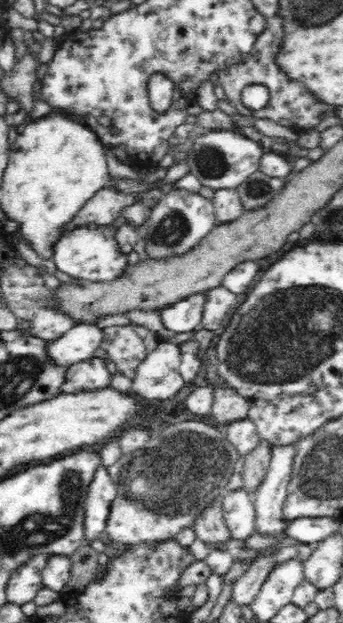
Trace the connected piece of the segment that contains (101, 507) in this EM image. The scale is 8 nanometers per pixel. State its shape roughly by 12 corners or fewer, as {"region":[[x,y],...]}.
{"region":[[98,463],[88,483],[85,544],[104,532],[118,494],[112,475]]}

